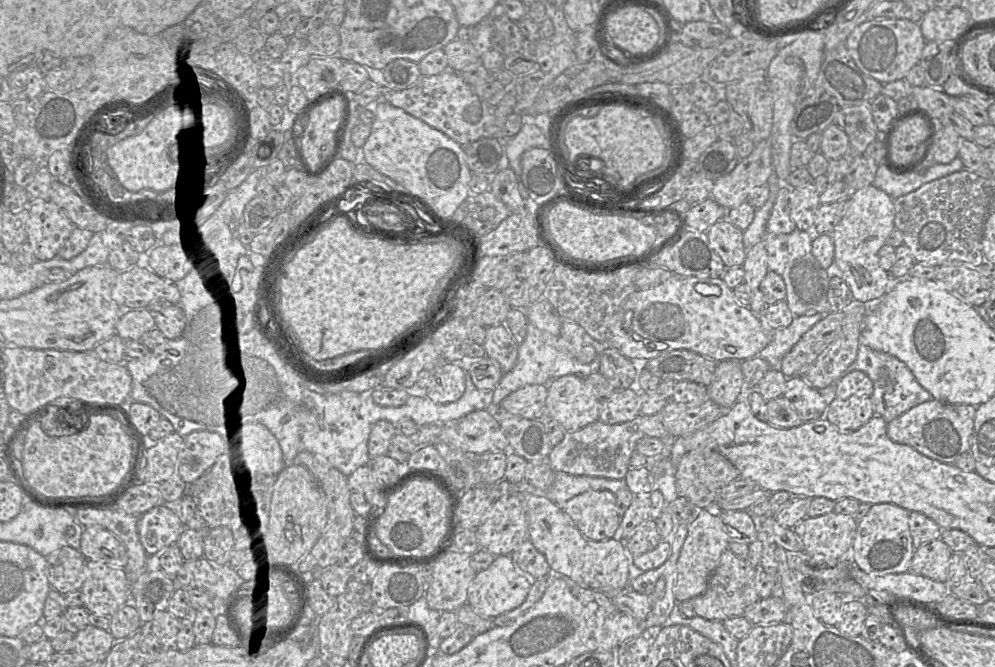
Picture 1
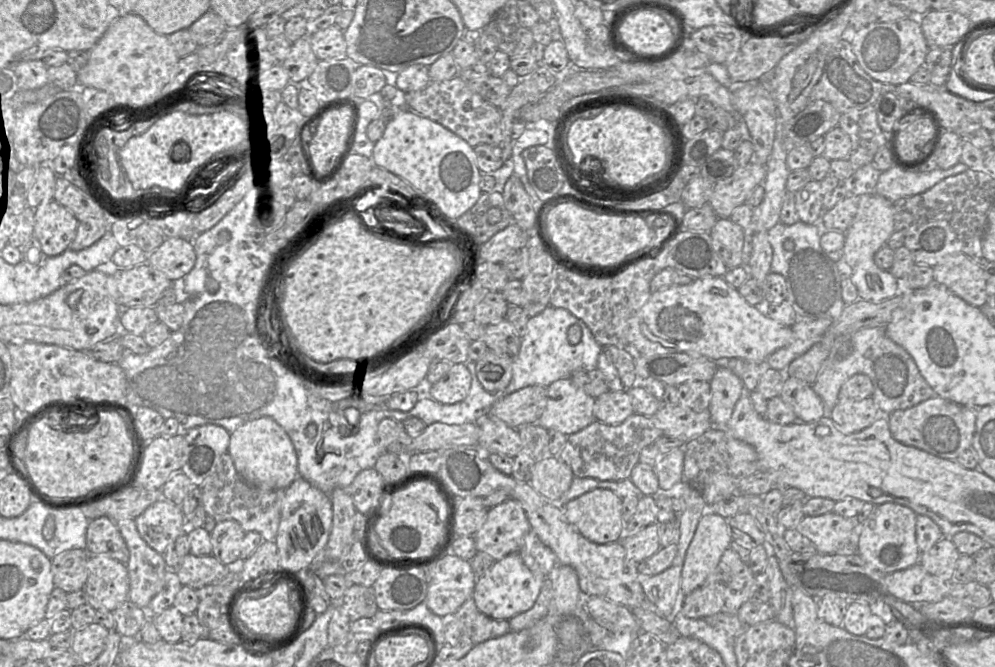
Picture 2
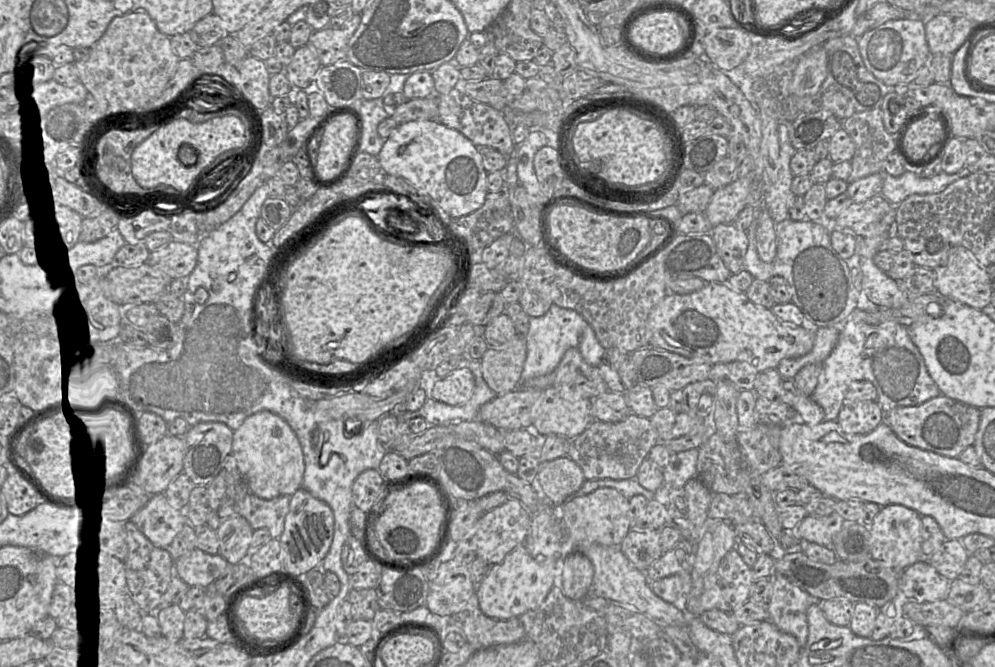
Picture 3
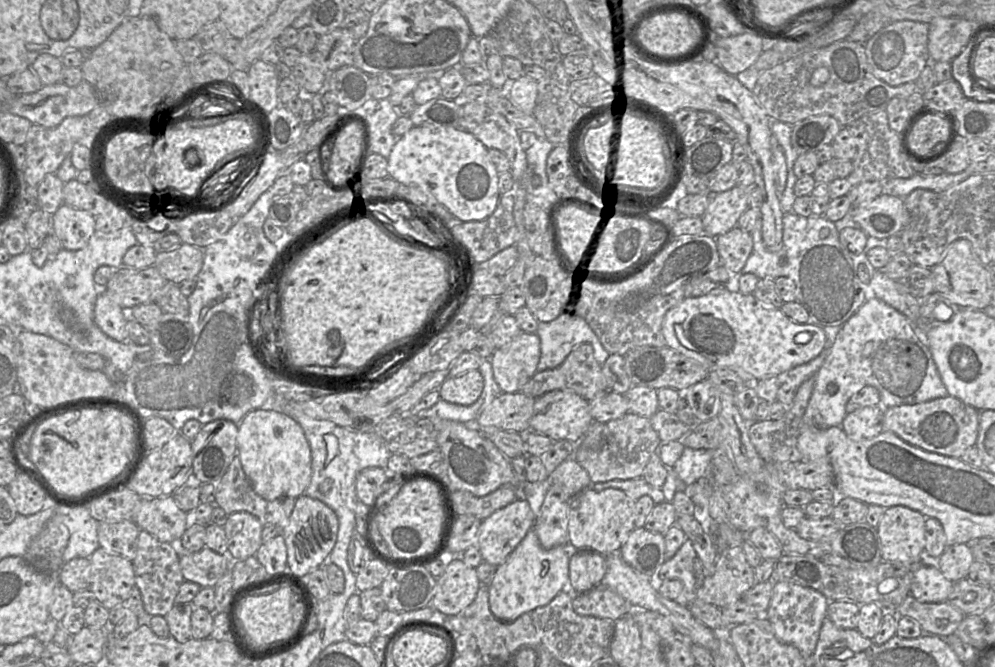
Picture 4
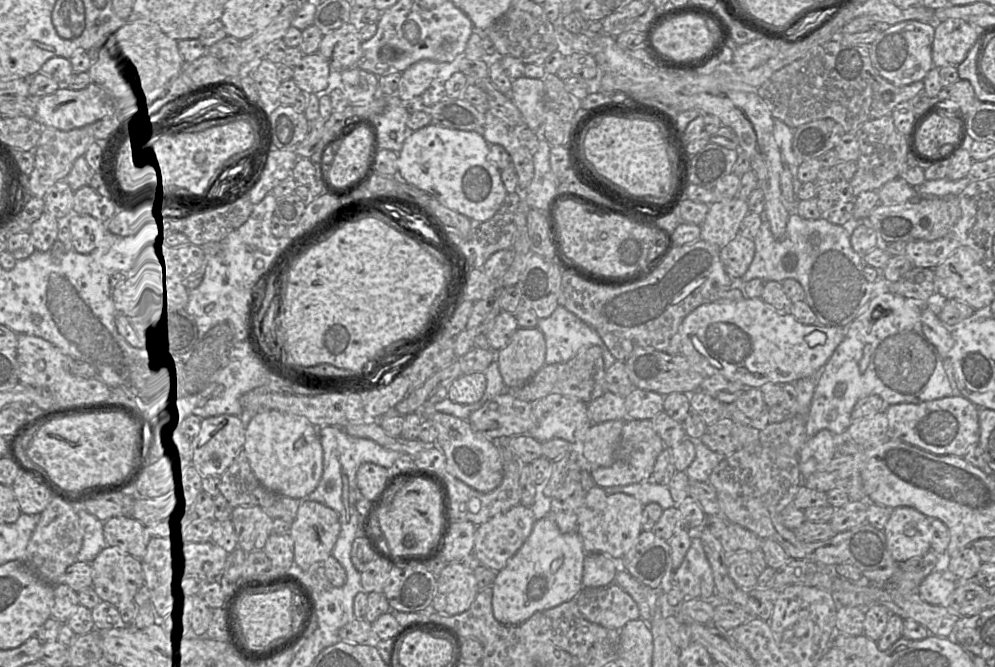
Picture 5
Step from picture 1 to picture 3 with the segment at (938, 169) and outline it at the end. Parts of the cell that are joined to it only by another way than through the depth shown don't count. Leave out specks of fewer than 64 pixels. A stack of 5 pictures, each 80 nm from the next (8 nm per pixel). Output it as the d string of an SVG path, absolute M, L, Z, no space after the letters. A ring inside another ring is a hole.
M967 167L954 174L941 173L932 177L922 177L914 172L906 171L901 176L883 176L881 195L891 204L897 206L913 194L933 194L942 192L956 180L968 176Z

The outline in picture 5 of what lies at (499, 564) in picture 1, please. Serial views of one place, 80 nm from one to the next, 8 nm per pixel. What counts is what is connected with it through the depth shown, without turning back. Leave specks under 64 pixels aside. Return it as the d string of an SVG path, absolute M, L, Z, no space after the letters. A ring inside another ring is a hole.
M549 515L536 521L532 532L506 566L496 573L492 587L492 609L496 620L519 625L534 613L575 599L583 589L584 549L580 535L563 533Z

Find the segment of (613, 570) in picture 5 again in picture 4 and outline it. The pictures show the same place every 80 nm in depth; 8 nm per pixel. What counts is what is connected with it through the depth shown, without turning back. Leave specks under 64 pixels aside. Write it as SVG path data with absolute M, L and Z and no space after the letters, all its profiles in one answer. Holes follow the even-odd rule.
M575 550L569 561L569 590L579 594L600 585L607 571L606 558L598 552Z

